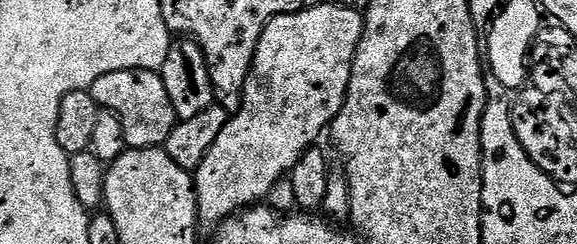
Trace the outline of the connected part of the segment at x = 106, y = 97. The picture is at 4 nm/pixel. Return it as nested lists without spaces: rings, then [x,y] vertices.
[[[129,69],[100,75],[88,90],[96,99],[99,110],[111,113],[120,121],[124,139],[131,149],[156,149],[165,146],[179,119],[174,113],[168,87],[164,87],[161,72],[152,69]]]

